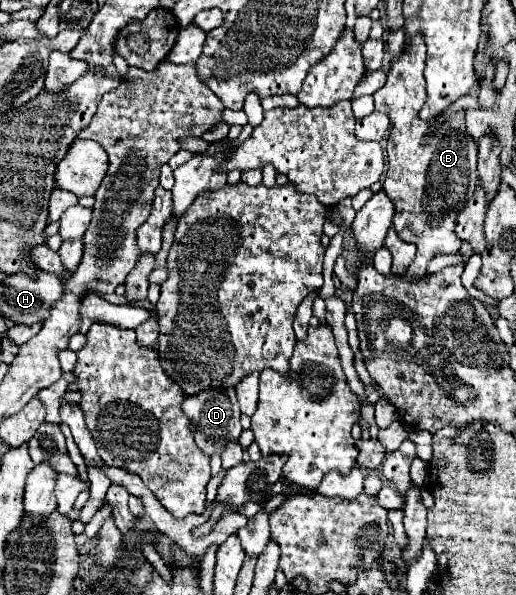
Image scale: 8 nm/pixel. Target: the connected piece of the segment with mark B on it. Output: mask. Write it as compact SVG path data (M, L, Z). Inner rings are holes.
M415 37L411 47L391 65L387 83L373 93L375 109L385 113L393 125L393 133L387 139L389 171L383 181L387 197L395 203L393 229L401 241L417 245L415 261L401 275L407 281L421 281L435 255L453 255L459 251L461 239L455 235L455 217L477 187L477 143L465 131L465 111L453 113L431 143L423 141L431 129L431 123L419 119L419 109L427 99L423 69L425 45L421 37Z

